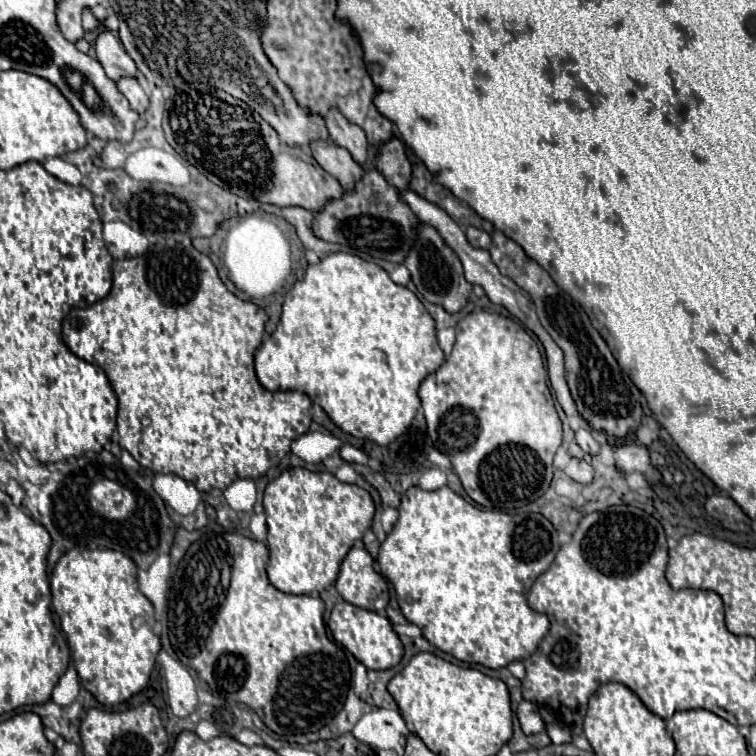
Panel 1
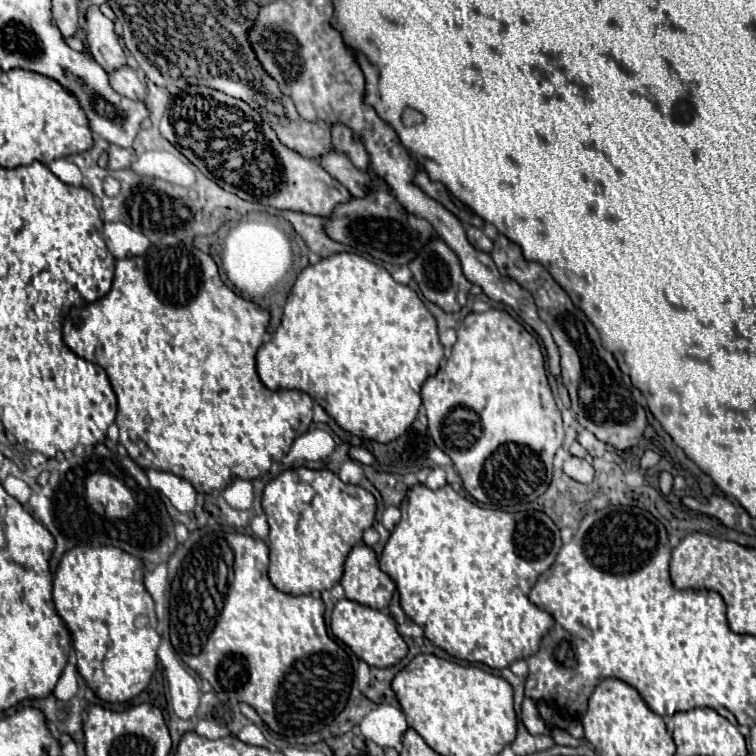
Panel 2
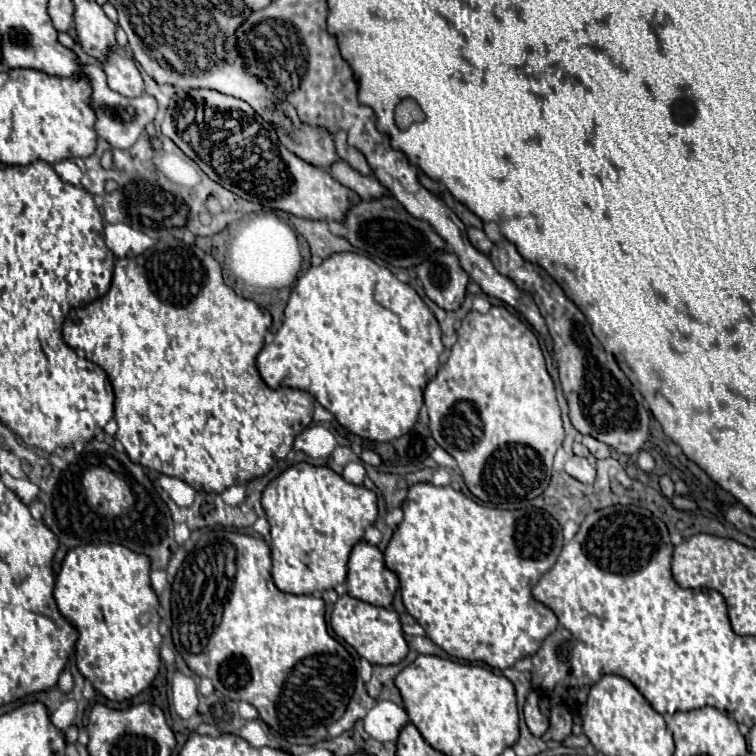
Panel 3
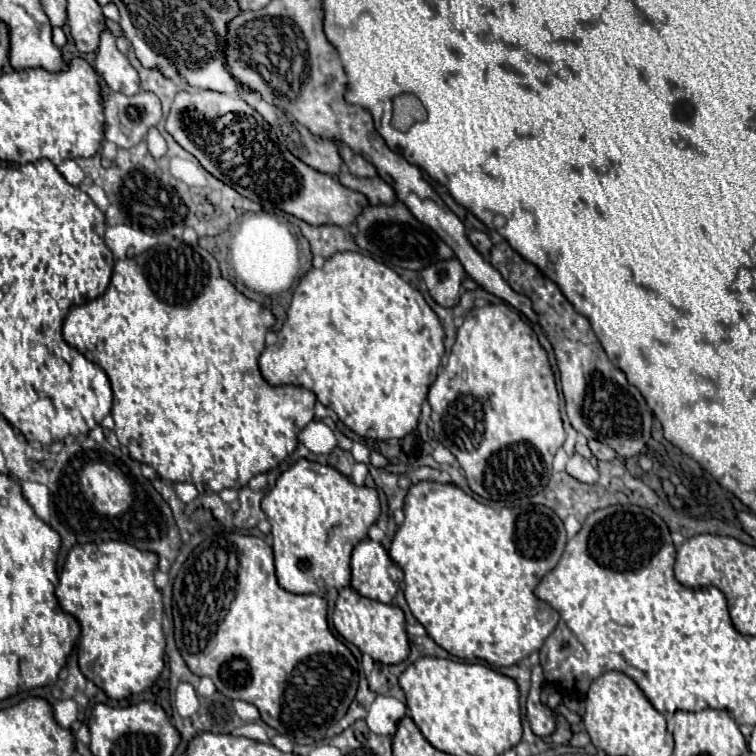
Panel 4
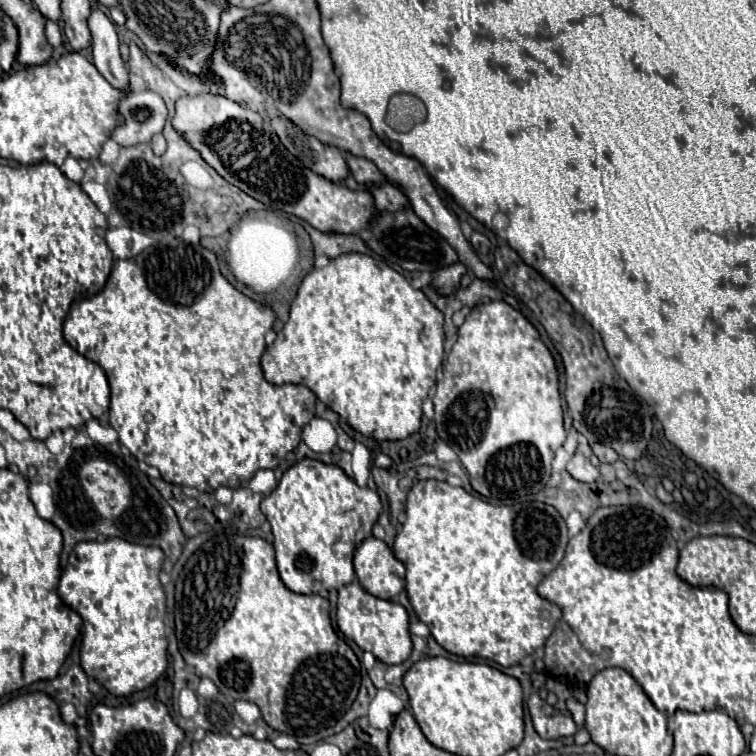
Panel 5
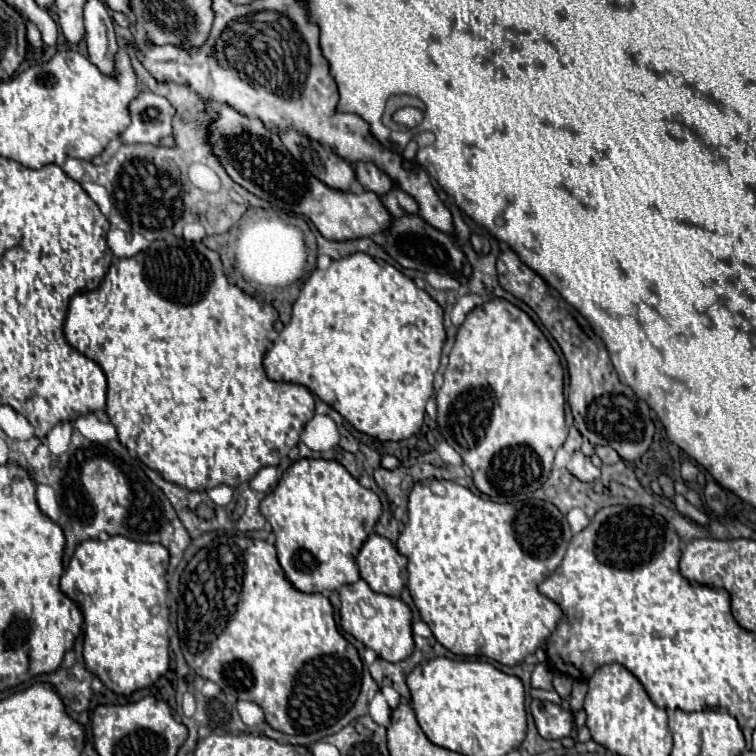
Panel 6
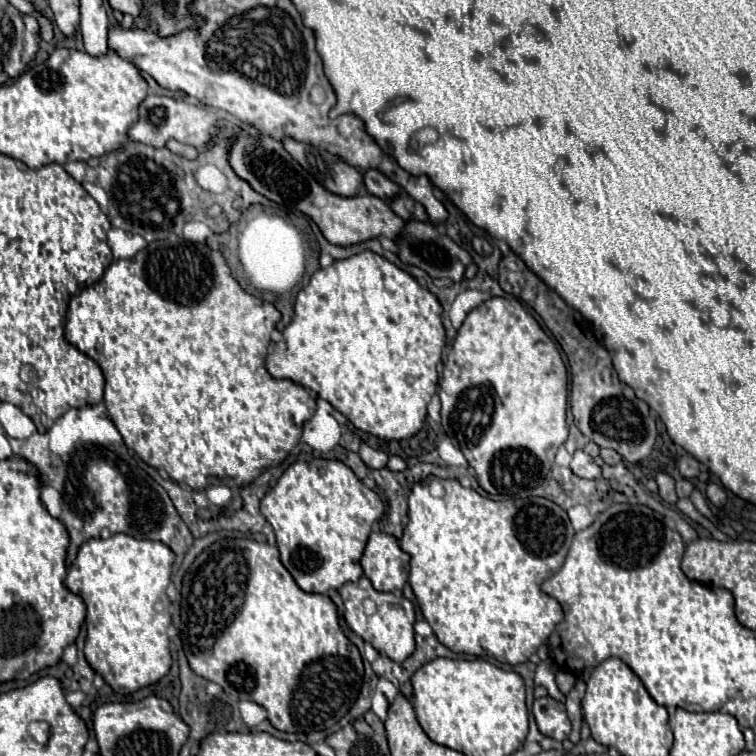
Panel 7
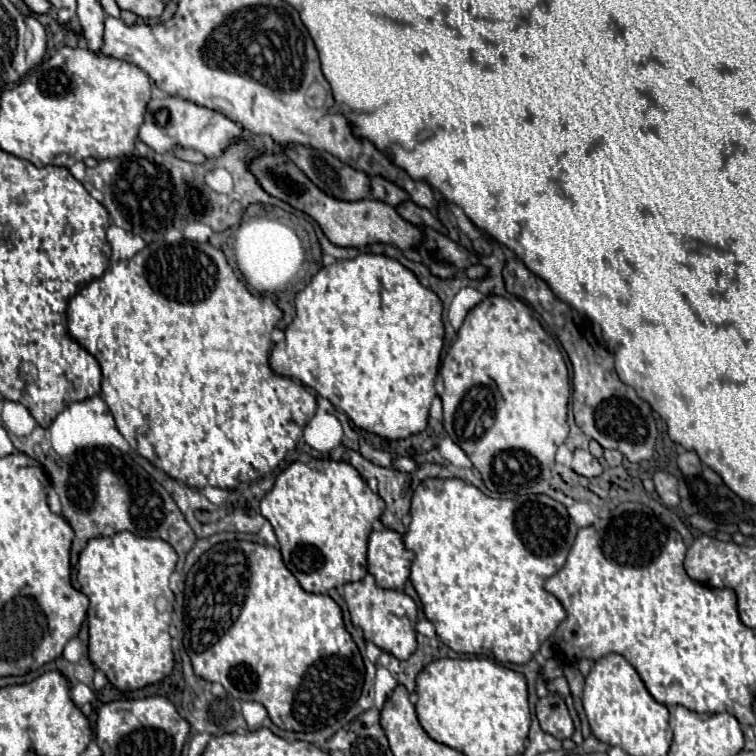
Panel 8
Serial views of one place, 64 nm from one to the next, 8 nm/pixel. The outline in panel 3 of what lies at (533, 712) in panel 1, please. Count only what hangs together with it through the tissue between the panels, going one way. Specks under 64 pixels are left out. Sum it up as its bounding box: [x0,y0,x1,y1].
[524,692,548,736]

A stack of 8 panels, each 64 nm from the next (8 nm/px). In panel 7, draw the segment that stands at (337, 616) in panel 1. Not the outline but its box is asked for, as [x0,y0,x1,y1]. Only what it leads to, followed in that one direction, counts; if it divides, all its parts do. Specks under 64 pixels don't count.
[340,576,414,662]

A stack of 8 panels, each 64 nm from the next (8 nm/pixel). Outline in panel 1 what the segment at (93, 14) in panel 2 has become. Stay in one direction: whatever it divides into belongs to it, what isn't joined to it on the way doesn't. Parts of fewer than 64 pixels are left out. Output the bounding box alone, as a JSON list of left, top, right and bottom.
[96,30,136,82]

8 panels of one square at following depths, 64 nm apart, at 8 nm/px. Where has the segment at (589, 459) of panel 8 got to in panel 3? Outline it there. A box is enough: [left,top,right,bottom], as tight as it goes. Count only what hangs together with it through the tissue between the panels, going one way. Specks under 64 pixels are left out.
[564,456,596,484]

